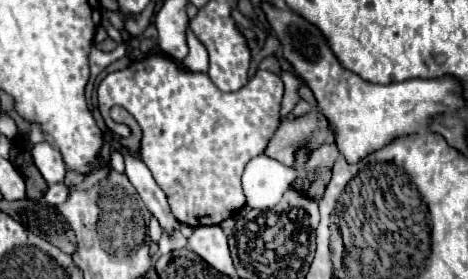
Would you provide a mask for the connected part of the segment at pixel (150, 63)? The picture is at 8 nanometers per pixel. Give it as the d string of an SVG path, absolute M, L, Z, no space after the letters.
M149 54L135 66L111 72L101 80L97 88L99 112L107 128L111 128L119 136L129 136L129 128L125 124L117 124L111 120L111 106L125 108L139 122L141 146L137 152L129 148L127 152L133 158L145 162L145 166L151 170L155 182L167 194L173 216L193 228L221 224L245 206L241 174L245 164L265 150L265 144L277 130L281 96L283 82L275 72L257 70L255 76L237 92L221 92L205 72L191 72L165 54Z

